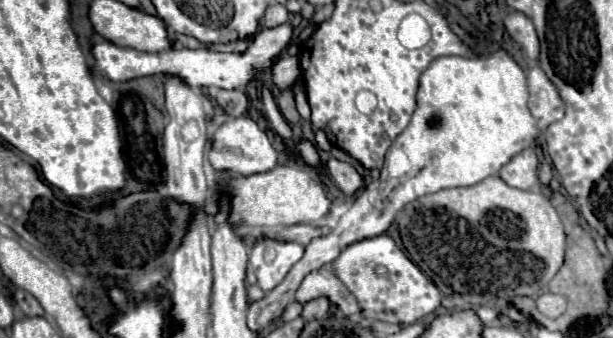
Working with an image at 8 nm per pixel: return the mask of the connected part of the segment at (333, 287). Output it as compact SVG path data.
M324 265L322 269L308 273L296 291L296 301L302 305L318 297L326 297L332 305L340 307L346 317L360 311L356 297L346 289L346 285L342 285L342 281L338 281L332 265Z

